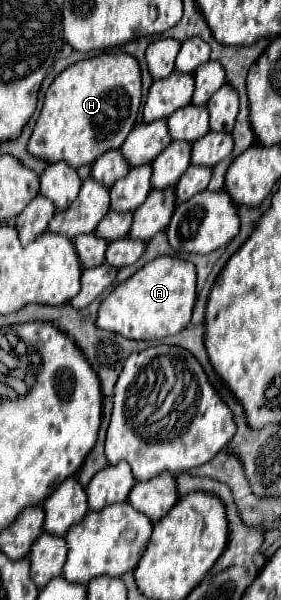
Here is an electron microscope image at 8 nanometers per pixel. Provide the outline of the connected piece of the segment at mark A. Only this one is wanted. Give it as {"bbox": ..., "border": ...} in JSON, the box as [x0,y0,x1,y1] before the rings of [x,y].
{"bbox":[97,256,197,340],"border":[[[159,256],[137,270],[129,280],[111,290],[101,302],[97,326],[129,340],[157,340],[181,332],[191,322],[195,306],[197,270],[191,262],[175,256]]]}

